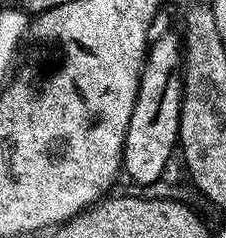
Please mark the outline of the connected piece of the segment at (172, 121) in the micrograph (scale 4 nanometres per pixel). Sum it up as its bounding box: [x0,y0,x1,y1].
[122,33,183,185]

